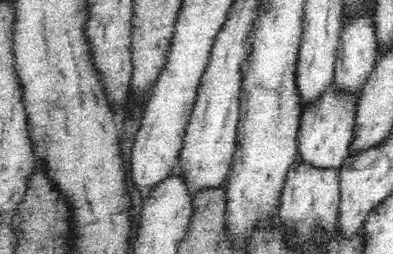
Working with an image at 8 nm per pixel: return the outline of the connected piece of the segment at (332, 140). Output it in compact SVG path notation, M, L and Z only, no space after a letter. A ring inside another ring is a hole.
M333 80L318 94L317 100L311 100L304 106L298 132L298 158L321 168L340 168L342 160L350 152L356 130L358 100L359 92L356 89L340 88Z

